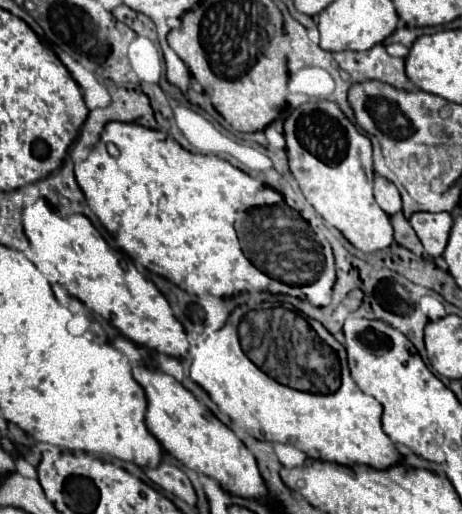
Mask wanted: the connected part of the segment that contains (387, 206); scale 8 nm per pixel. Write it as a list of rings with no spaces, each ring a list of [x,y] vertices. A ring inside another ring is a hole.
[[[375,176],[375,200],[377,200],[377,204],[389,216],[401,212],[401,196],[399,196],[399,190],[395,188],[393,182],[389,182],[383,176]]]

